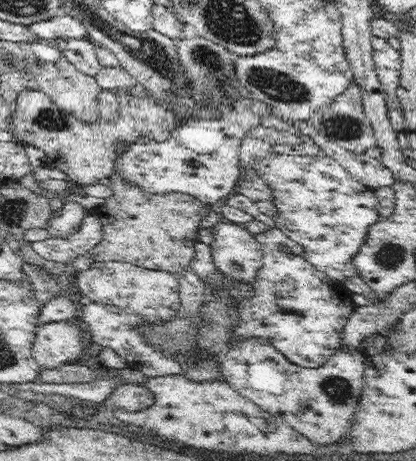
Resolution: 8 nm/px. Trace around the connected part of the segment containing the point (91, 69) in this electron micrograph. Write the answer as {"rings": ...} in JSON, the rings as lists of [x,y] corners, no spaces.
{"rings":[[[54,36],[52,42],[62,51],[66,59],[84,74],[95,76],[103,67],[96,57],[96,47],[88,36],[78,39],[70,36]]]}

